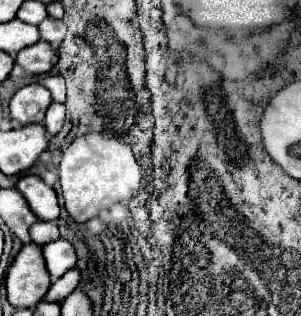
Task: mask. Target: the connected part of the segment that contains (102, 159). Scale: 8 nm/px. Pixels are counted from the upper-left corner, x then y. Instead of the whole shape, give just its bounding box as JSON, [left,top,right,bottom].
[60,133,140,223]

